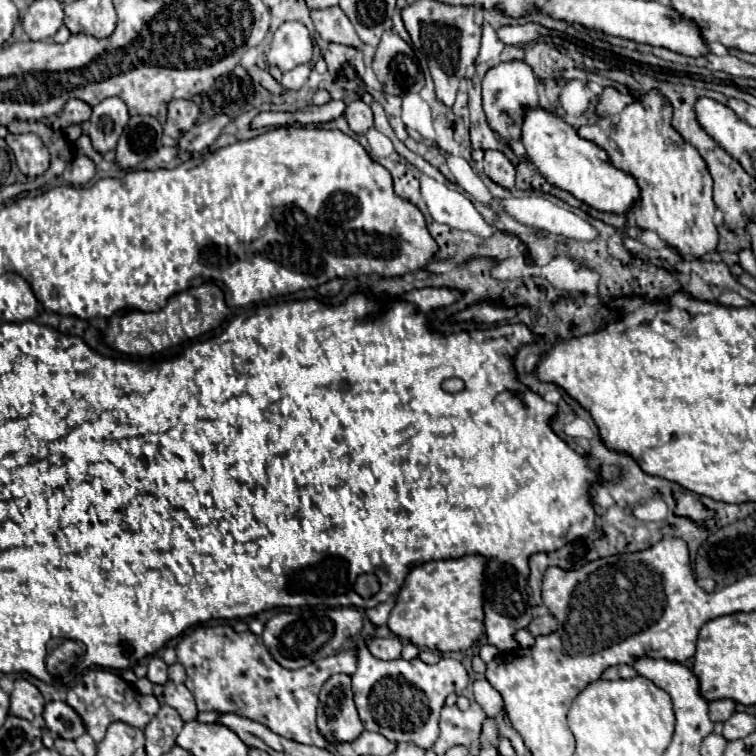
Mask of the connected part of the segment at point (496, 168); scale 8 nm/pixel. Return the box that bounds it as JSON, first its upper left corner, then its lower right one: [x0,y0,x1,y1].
[484,151,514,191]

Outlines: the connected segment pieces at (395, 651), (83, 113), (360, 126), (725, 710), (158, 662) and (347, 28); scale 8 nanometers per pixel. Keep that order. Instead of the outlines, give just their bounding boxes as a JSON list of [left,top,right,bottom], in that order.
[[368,635,402,661],[60,99,92,127],[346,99,374,133],[708,699,734,723],[148,657,168,683],[310,7,364,47]]

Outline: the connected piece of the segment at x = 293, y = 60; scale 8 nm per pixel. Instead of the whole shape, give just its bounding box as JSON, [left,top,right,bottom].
[268,21,312,73]

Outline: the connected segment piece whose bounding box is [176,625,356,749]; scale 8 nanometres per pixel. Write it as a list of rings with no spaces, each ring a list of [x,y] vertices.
[[[230,625],[198,627],[182,637],[176,647],[178,663],[184,665],[188,679],[186,687],[194,695],[198,711],[236,713],[252,721],[268,725],[274,733],[304,745],[326,749],[328,741],[316,729],[316,703],[324,681],[334,673],[354,673],[354,651],[312,661],[300,671],[288,671],[268,653],[260,637],[244,631],[236,633]]]

